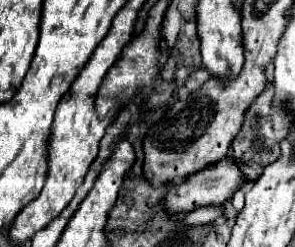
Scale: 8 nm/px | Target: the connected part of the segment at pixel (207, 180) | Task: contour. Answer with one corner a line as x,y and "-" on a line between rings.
219,161
185,181
171,185
165,195
165,209
169,213
189,213
205,205
221,205
231,199
237,187
243,187
245,179
233,161

